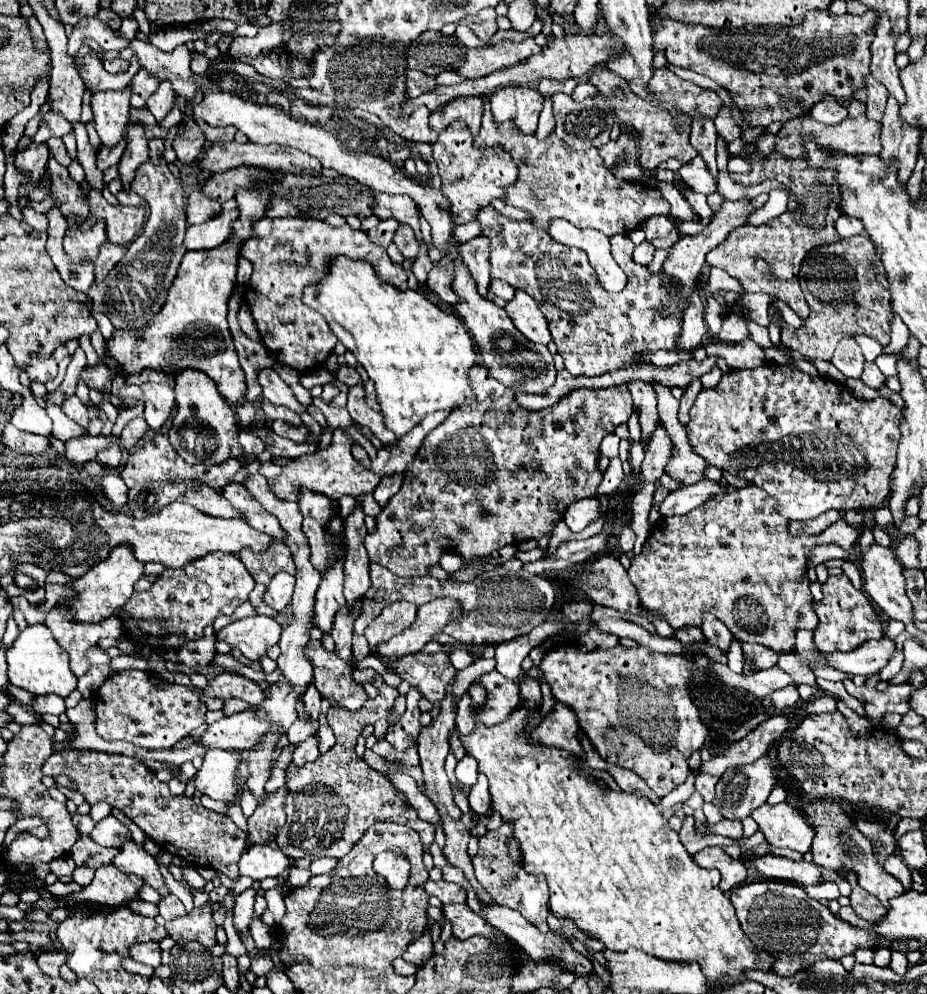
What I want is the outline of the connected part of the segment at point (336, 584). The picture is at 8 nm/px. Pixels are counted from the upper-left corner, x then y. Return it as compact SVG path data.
M336 562L330 572L322 574L322 584L316 592L314 604L314 626L322 630L322 634L332 632L336 612L346 604L342 596L342 582L344 582L344 568L342 562Z

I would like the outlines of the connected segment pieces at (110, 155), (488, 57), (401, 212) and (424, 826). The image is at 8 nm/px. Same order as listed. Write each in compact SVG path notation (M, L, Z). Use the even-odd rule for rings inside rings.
M122 140L122 144L118 144L118 148L102 148L102 150L98 152L98 158L96 158L98 170L104 172L106 168L116 166L118 160L122 158L122 148L124 148L124 140Z
M532 36L524 38L524 42L498 42L488 48L468 48L466 62L458 72L462 78L484 78L490 72L496 72L498 68L506 68L510 64L518 64L518 60L526 60L526 56L532 56L534 52L540 52L540 46L534 42Z
M376 192L372 202L372 214L381 220L394 216L402 224L412 226L415 236L418 240L422 239L420 231L419 213L416 210L416 204L406 195L391 195L385 192ZM386 210L386 212L382 212Z
M354 670L354 680L372 682L374 686L380 686L380 694L376 698L368 700L366 706L362 708L362 712L346 712L340 708L330 708L327 713L327 721L336 736L334 748L328 754L320 756L316 762L306 764L302 768L296 768L294 764L288 766L288 770L286 770L288 772L286 784L290 788L288 796L286 796L288 820L286 820L284 828L278 832L276 842L282 848L282 852L294 860L298 860L298 858L316 860L320 856L334 856L340 860L354 848L354 844L362 838L362 834L372 824L376 824L380 820L392 820L396 824L406 824L420 834L420 842L422 842L424 854L426 854L426 868L430 870L434 866L432 854L430 854L430 844L434 842L434 830L436 830L434 824L422 822L418 818L418 814L414 812L414 808L406 810L404 802L400 800L400 796L398 796L396 788L390 784L390 780L382 772L372 770L354 750L356 738L362 734L362 728L366 724L372 724L378 718L382 718L382 712L378 712L378 710L384 708L384 716L390 716L398 690L388 686L382 680L382 676L374 670ZM302 790L310 792L314 796L304 796ZM330 796L340 796L340 812ZM324 804L332 804L332 808L330 806L326 808Z

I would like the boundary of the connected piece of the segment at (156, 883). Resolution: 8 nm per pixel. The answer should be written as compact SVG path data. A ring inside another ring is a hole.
M130 840L130 842L122 844L122 852L114 858L114 866L126 874L142 876L146 880L146 884L150 884L160 896L170 894L154 856L150 856L146 850L142 850L136 842Z

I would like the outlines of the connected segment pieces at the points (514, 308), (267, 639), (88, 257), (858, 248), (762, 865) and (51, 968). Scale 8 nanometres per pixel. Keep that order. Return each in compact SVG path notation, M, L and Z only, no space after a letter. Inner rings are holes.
M516 292L514 300L510 300L504 308L508 316L512 318L514 326L530 340L536 344L548 344L552 340L548 322L542 312L538 310L538 304L534 298L530 298L526 292Z
M250 616L224 626L216 632L216 640L238 648L250 660L260 660L268 646L278 644L280 630L280 624L270 616Z
M100 220L88 230L82 232L82 226L78 224L64 236L64 250L70 256L72 264L82 262L94 262L98 258L100 246L106 242L105 223Z
M858 234L844 238L824 248L816 248L804 260L800 270L800 288L810 306L810 316L802 328L792 328L780 318L780 336L786 346L798 350L804 356L832 360L836 344L846 336L866 334L882 348L890 344L890 290L886 288L886 272L870 238ZM818 252L818 254L814 254ZM874 262L874 268L872 268Z
M748 856L746 860L758 872L762 872L764 878L782 880L782 882L800 884L800 886L822 884L822 868L816 864L810 864L806 860L794 862L794 860L788 860L784 856L762 856L762 858Z
M44 952L38 956L38 966L42 968L42 972L48 972L48 976L60 976L58 968L66 962L66 952Z

